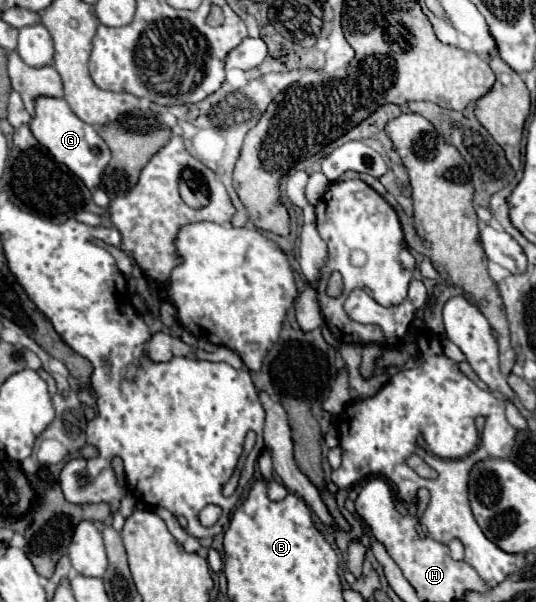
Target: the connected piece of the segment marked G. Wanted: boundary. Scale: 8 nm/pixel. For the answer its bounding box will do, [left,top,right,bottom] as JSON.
[30,96,112,190]

